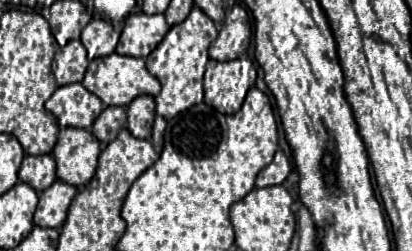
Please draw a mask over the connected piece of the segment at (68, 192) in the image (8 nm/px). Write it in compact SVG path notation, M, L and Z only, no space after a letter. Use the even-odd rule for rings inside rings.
M55 180L43 194L39 196L39 206L35 212L33 222L41 228L57 228L67 218L67 208L71 200L75 198L77 188L71 184L65 184L61 180Z

